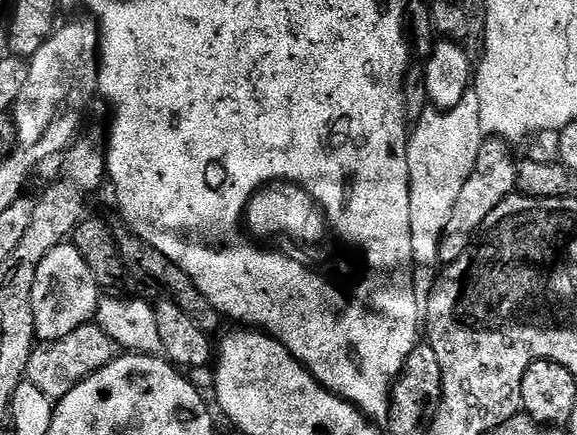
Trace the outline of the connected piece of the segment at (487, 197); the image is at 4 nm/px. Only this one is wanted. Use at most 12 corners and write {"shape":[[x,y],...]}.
{"shape":[[500,139],[482,143],[438,246],[454,263],[514,191]]}

